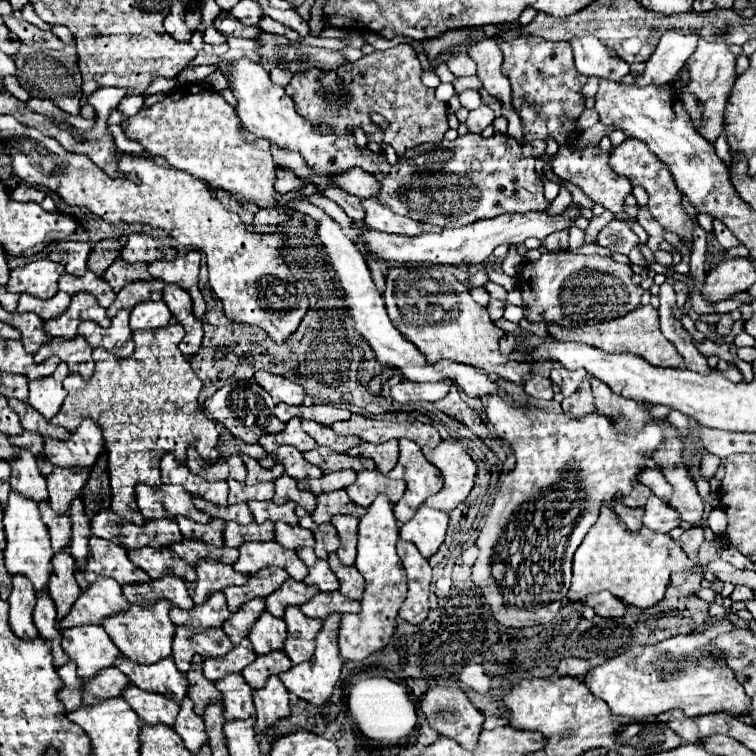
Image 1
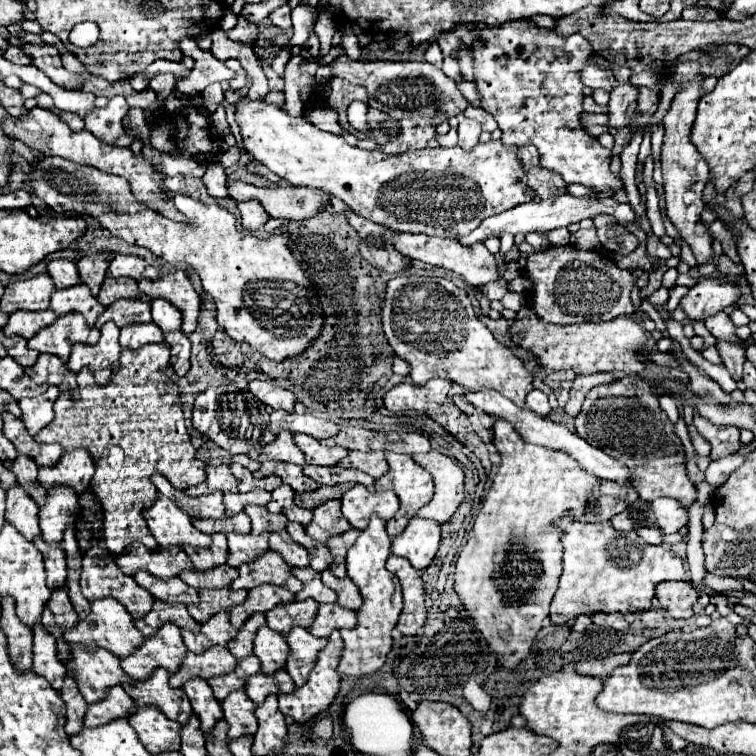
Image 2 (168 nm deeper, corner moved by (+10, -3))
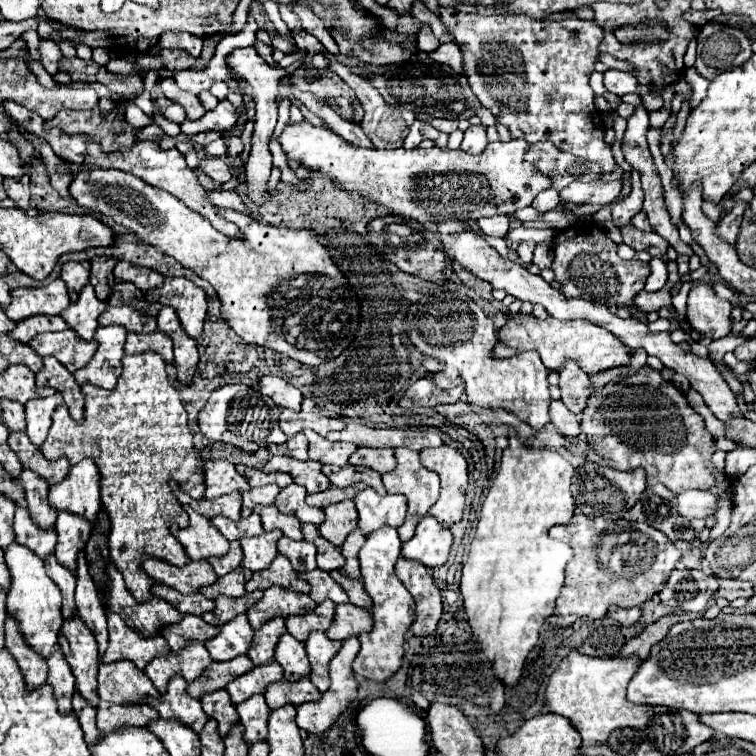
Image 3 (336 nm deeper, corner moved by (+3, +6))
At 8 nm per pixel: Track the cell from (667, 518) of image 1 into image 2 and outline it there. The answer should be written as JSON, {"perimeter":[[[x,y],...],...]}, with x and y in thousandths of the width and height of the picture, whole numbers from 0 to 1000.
{"perimeter":[[[874,657],[874,660],[861,663],[861,671],[869,684],[869,697],[877,705],[896,705],[911,689],[909,673],[901,671],[901,665],[896,665],[896,660]]]}

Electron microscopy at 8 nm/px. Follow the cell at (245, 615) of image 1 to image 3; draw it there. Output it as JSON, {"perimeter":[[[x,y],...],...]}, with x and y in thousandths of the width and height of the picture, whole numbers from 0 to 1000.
{"perimeter":[[[370,815],[357,817],[354,823],[349,823],[349,828],[336,833],[336,844],[333,844],[333,852],[328,857],[331,873],[336,878],[349,878],[349,876],[360,873],[362,870],[365,847],[376,836],[378,836],[378,828],[376,828],[376,817],[370,817]]]}

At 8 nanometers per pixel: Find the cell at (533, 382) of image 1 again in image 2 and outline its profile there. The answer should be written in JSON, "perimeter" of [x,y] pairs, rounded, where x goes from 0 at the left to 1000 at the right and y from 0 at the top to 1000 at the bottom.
{"perimeter":[[[708,515],[708,517],[702,517],[700,522],[697,522],[697,541],[700,544],[705,544],[705,546],[710,546],[713,552],[726,552],[726,544],[729,544],[729,536],[726,536],[726,530],[724,530],[724,522],[721,520],[716,520],[713,515]]]}

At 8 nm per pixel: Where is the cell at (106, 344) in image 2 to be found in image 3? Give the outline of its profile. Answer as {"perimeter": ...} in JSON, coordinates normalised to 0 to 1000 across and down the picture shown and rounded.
{"perimeter":[[[132,431],[124,442],[130,463],[122,476],[98,492],[101,505],[108,511],[114,505],[148,516],[159,497],[159,474],[164,471],[167,437],[164,431]]]}

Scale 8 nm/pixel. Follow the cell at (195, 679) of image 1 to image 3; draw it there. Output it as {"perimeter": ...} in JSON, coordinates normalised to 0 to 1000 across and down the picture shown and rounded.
{"perimeter":[[[286,913],[286,915],[278,915],[278,918],[267,918],[265,931],[267,931],[270,942],[288,955],[288,971],[291,974],[299,974],[304,960],[310,955],[315,955],[312,934],[302,923],[299,913]]]}

